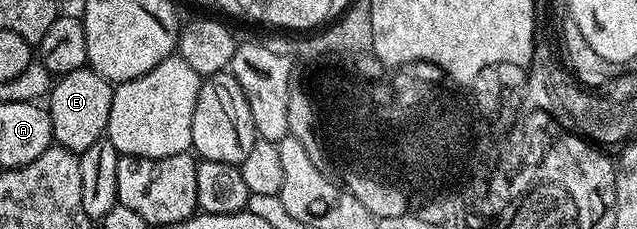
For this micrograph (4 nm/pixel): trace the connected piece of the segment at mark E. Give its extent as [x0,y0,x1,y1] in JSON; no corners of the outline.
[48,68,114,152]

